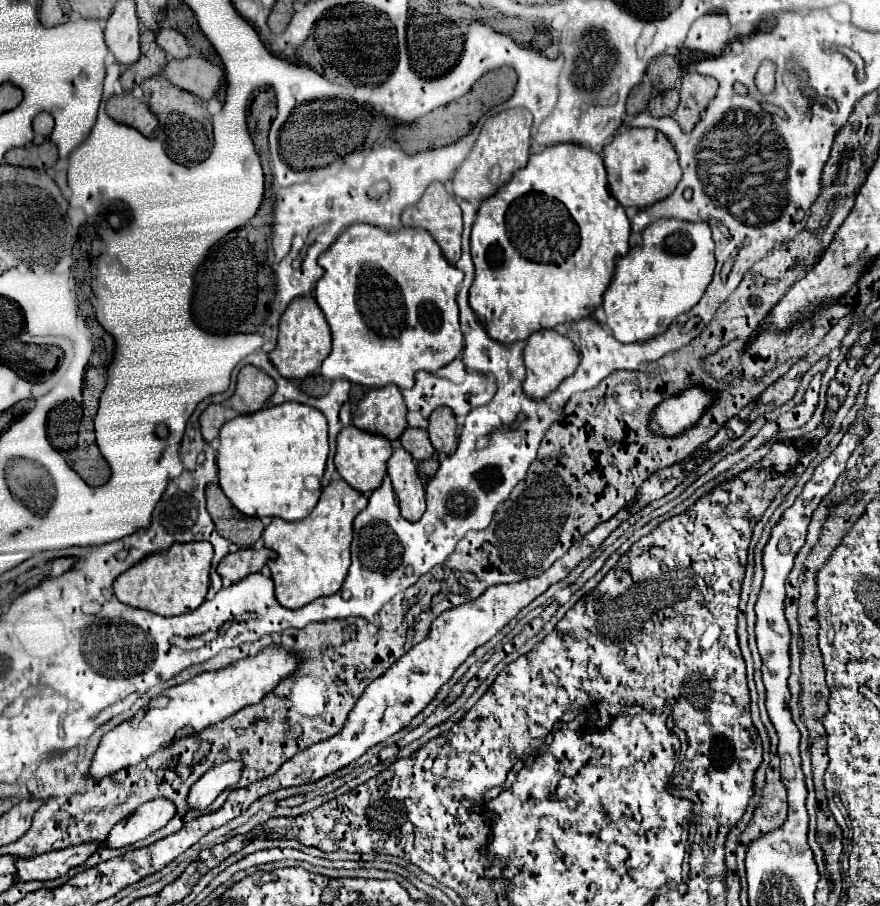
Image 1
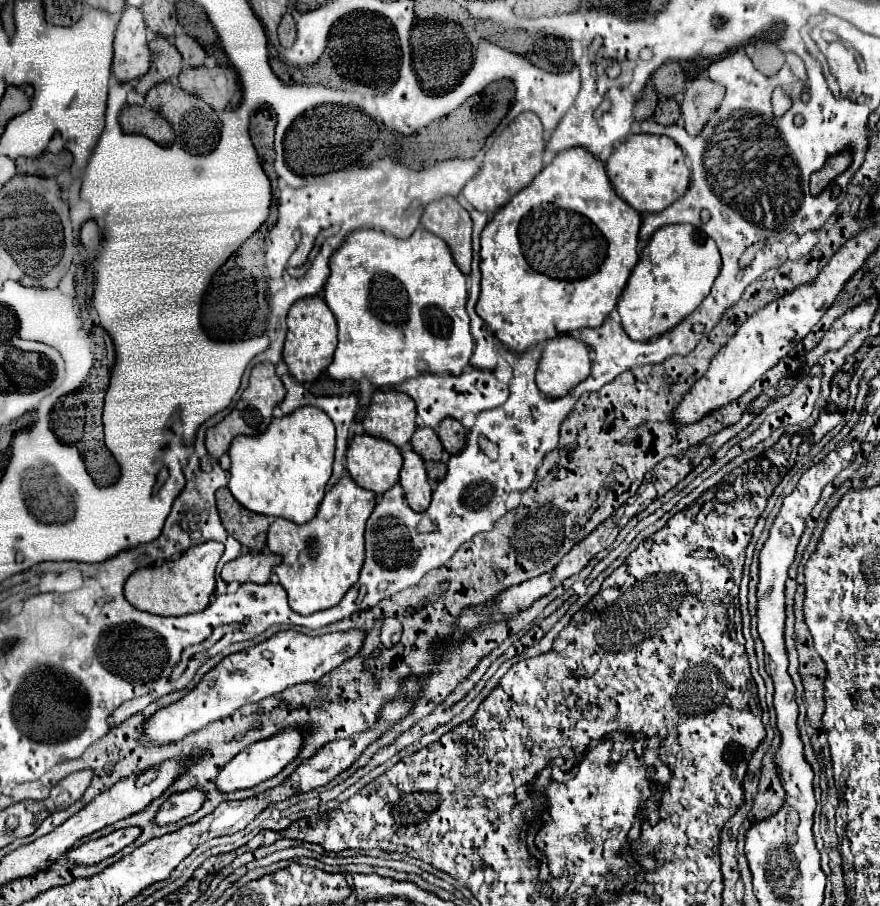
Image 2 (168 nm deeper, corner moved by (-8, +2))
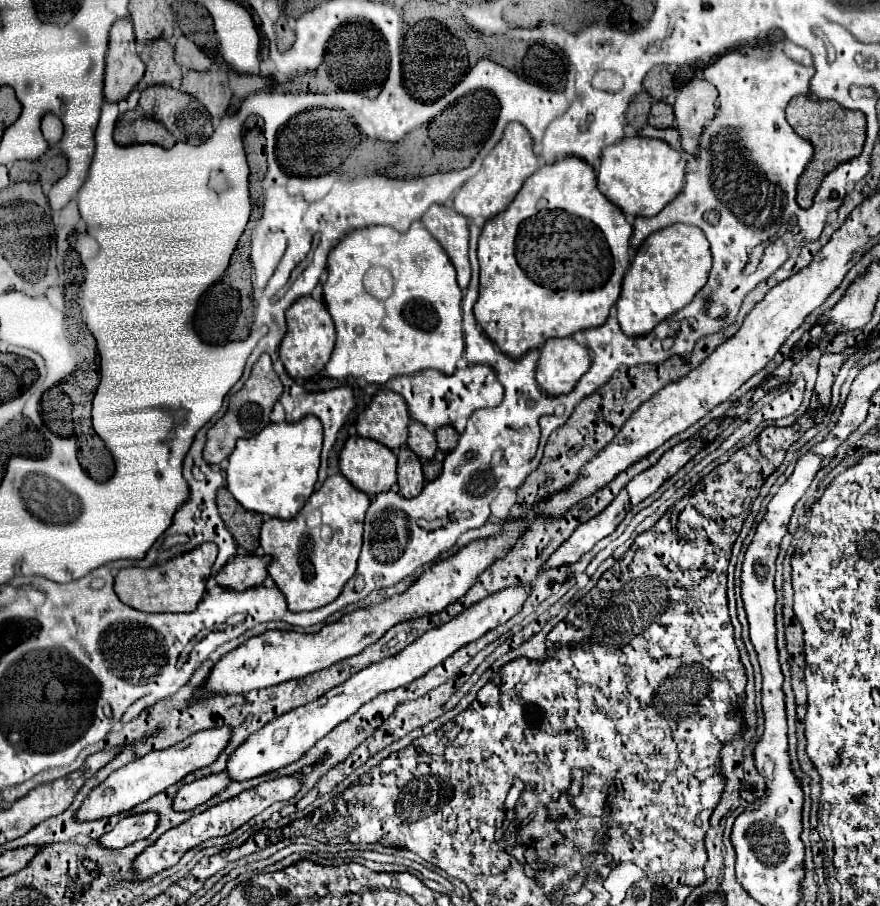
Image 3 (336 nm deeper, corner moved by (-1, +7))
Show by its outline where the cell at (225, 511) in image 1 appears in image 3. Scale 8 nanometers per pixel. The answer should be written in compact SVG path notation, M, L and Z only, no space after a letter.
M226 488L218 490L216 496L216 504L218 504L218 512L224 520L226 530L234 536L234 540L238 542L238 546L242 550L246 550L248 554L252 554L258 548L258 538L260 538L260 526L262 526L262 516L250 510L244 510L234 496L230 496L230 492Z

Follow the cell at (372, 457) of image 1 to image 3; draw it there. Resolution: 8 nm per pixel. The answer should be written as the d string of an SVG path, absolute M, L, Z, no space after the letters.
M348 438L340 454L342 474L368 496L386 492L396 482L396 456L376 440Z

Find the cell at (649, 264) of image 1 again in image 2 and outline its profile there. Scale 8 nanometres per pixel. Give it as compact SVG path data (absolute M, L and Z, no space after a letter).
M685 223L657 229L641 251L641 257L617 303L625 333L633 341L649 341L673 329L711 293L719 269L719 249L715 241L701 229Z

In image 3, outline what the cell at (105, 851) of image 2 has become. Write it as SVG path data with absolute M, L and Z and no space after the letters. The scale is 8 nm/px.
M152 812L126 816L110 832L106 832L98 840L98 844L102 848L120 850L120 848L124 848L124 846L128 846L128 844L132 844L136 840L142 840L144 836L150 836L154 828L156 828L156 816Z

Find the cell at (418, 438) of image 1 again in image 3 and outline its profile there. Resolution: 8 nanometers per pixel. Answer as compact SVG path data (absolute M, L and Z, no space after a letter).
M412 422L412 424L410 424L408 446L410 446L410 450L412 450L422 462L430 460L430 458L434 456L434 452L438 450L434 432L426 430L426 426L424 426L424 424L418 424L418 422Z

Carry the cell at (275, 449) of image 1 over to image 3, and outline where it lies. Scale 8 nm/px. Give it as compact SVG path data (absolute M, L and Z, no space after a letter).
M304 416L298 422L270 422L254 438L240 438L228 458L226 482L232 496L250 512L294 518L314 492L320 468L324 428L316 416Z

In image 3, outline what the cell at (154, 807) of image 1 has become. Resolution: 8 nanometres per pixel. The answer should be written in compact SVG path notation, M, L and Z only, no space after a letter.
M226 772L220 774L212 774L200 780L194 780L190 784L184 784L172 802L172 808L178 812L184 810L192 810L200 804L204 804L206 800L210 800L212 796L216 796L218 792L222 792L222 788L226 788L230 784L230 780L226 780Z

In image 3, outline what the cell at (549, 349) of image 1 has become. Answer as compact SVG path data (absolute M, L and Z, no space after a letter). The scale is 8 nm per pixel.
M572 336L548 338L542 346L542 354L540 354L540 360L536 366L536 382L546 394L560 396L560 394L570 392L588 368L590 368L590 354L588 354L586 346L578 344Z

